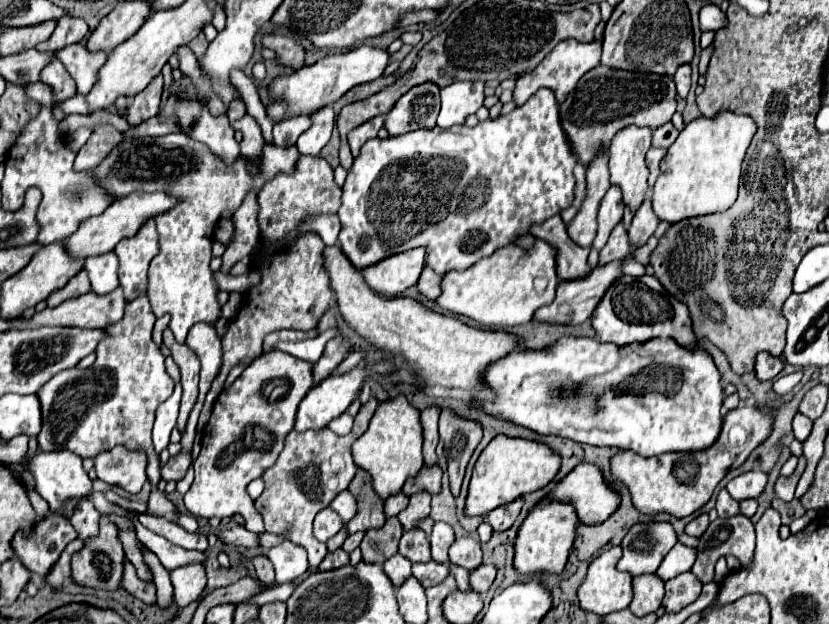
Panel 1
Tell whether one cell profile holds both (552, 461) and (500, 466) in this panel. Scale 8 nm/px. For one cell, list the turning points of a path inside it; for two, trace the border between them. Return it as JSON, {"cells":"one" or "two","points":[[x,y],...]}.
{"cells":"one","points":[[525,460]]}

